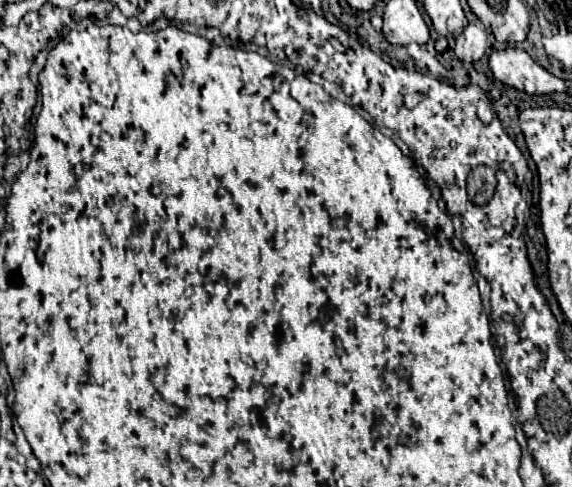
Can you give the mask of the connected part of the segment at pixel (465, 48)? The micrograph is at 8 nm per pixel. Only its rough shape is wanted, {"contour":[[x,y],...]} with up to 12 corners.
{"contour":[[469,25],[455,45],[461,61],[479,61],[487,51],[487,33]]}

